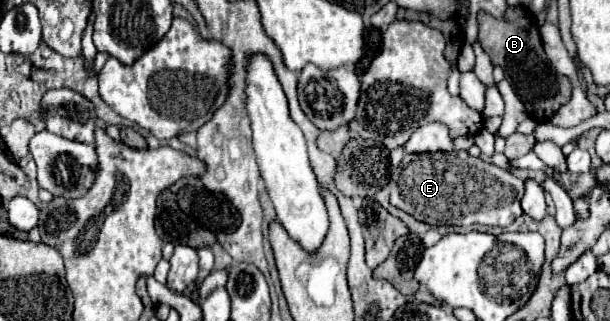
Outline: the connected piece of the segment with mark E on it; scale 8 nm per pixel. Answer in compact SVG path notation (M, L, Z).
M453 151L453 153L409 153L403 157L401 165L391 173L389 181L391 191L391 205L399 207L401 211L413 215L417 221L429 225L499 225L509 227L523 211L521 211L521 197L525 193L523 181L511 175L507 169L499 169L493 163L481 161L477 157L467 155L467 151Z

